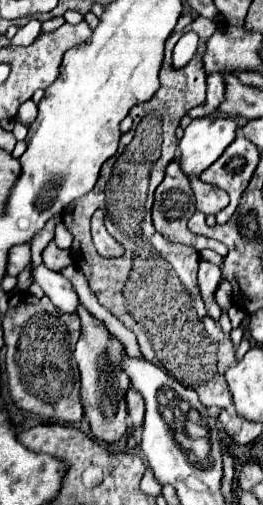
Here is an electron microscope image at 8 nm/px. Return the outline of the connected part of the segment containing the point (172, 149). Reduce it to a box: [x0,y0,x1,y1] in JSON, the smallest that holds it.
[67,16,235,408]

